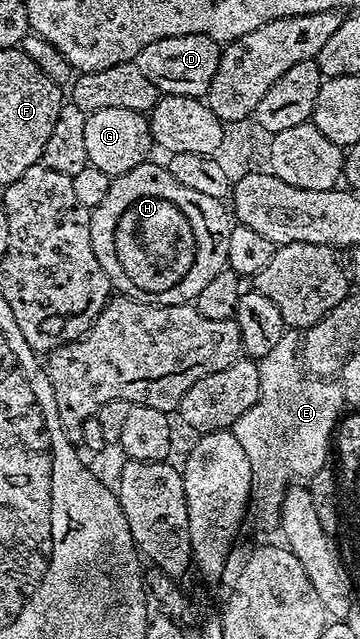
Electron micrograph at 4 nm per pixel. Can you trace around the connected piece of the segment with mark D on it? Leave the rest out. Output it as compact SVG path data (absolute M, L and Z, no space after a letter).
M182 35L181 37L165 37L153 41L153 45L145 45L134 63L157 85L163 95L180 95L203 99L209 85L213 85L213 77L217 74L217 65L223 56L221 44L207 35Z

